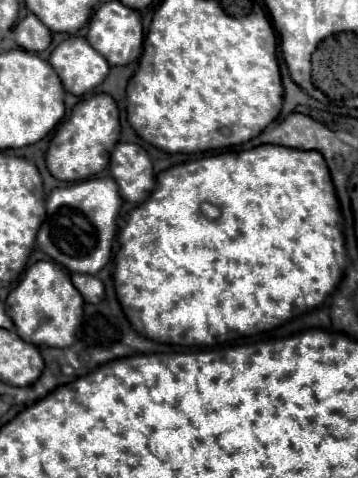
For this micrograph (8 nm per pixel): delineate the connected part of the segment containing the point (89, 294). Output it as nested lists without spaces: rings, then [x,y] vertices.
[[[72,273],[72,283],[82,293],[82,297],[84,297],[86,303],[100,303],[102,301],[102,297],[104,297],[104,285],[94,275]]]

